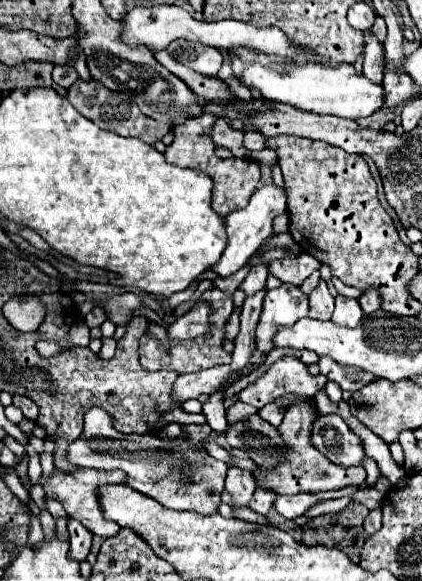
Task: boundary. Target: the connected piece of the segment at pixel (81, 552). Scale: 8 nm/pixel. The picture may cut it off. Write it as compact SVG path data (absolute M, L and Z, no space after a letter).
M69 519L69 557L77 561L85 561L91 551L93 535L75 519Z

